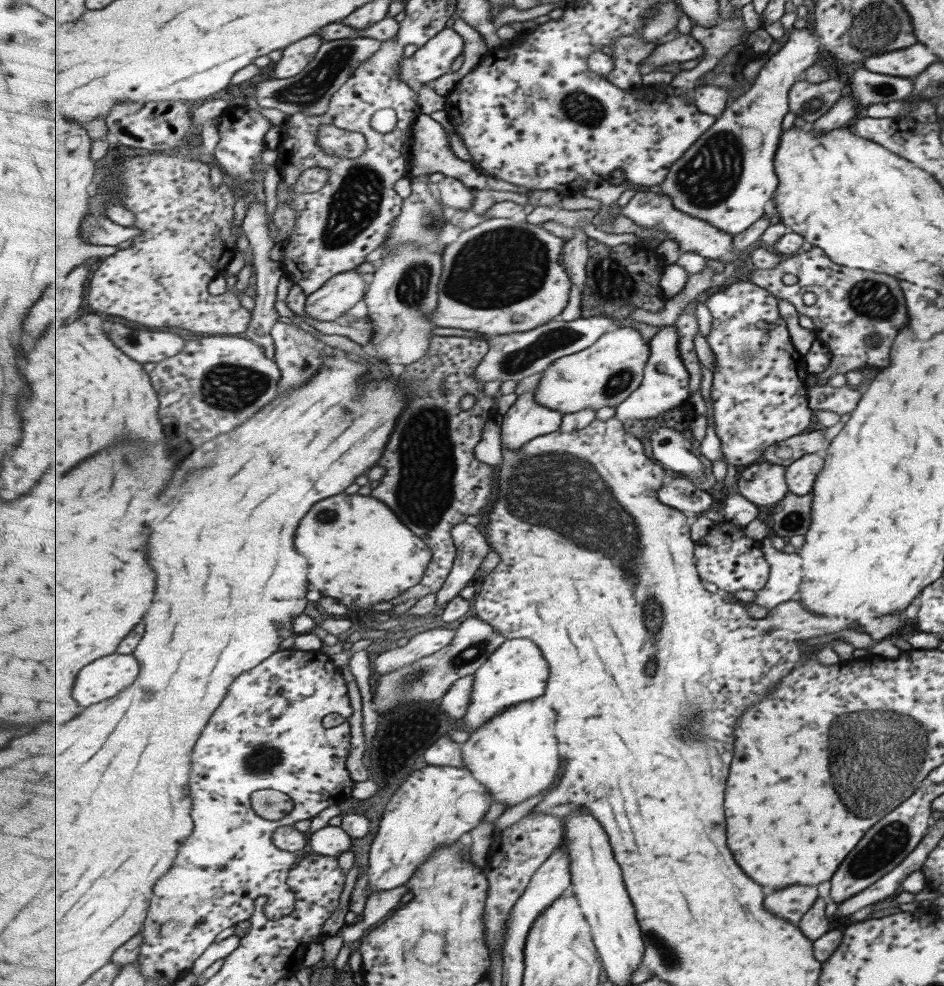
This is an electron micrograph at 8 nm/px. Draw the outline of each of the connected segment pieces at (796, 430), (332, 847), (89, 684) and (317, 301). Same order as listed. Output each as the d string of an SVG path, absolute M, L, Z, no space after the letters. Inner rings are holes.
M748 281L736 282L726 289L711 291L705 304L713 313L713 328L708 342L717 361L710 392L714 426L723 441L727 464L734 469L744 469L762 462L763 453L769 446L811 429L814 411L808 396L806 355L793 345L788 321L780 314L778 298L769 290Z
M327 825L326 827L315 831L310 836L309 845L313 853L339 858L343 852L351 851L351 846L353 846L353 837L341 826Z
M113 654L93 661L77 678L77 702L84 708L112 699L139 676L139 660L133 654Z
M357 270L335 276L306 300L306 315L317 320L337 321L347 312L361 310L367 280Z

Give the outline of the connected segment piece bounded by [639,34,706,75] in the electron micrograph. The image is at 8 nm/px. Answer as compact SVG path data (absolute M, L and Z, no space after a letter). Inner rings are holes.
M678 34L676 37L671 37L667 43L659 45L651 56L640 62L640 73L658 72L658 69L665 64L673 64L673 62L689 62L695 58L704 58L703 54L705 46L695 40L692 34Z

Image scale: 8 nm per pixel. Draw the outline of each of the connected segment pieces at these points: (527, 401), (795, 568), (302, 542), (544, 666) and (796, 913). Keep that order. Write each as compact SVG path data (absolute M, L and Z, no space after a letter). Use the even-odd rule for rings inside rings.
M537 387L517 396L517 400L513 406L503 415L500 431L502 438L501 446L505 446L509 450L519 450L521 446L525 446L531 440L560 430L564 414L557 410L540 406L535 398L535 391L537 391Z
M765 537L762 542L761 550L765 554L765 560L769 562L769 580L765 588L755 591L750 605L772 609L797 598L805 578L805 570L803 558L797 560L794 554L775 550L770 537Z
M359 494L331 496L313 506L297 528L297 550L311 566L309 586L353 610L370 609L416 587L433 558L428 542L401 522L387 504Z
M515 638L505 641L489 660L473 675L473 699L464 723L469 728L468 734L477 732L489 720L507 711L511 706L521 702L529 702L541 698L547 690L547 680L550 678L550 666L541 648L527 638Z
M793 886L769 894L769 911L799 926L800 920L813 908L817 899L815 886Z

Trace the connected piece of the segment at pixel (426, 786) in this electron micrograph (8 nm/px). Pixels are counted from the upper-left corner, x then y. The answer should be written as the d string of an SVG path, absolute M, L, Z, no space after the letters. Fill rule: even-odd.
M420 766L382 807L384 814L370 850L368 894L407 885L435 852L477 828L493 802L485 788L475 786L475 778L464 766Z

